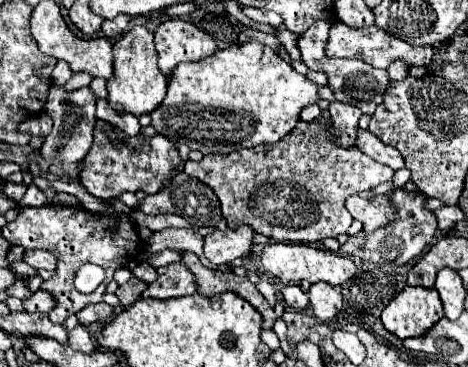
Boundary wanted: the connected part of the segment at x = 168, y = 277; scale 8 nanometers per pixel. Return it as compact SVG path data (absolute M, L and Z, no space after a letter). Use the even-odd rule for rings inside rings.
M171 263L165 267L159 267L159 277L153 285L147 287L145 297L149 299L171 299L181 295L193 295L197 289L193 285L193 275L185 265Z

